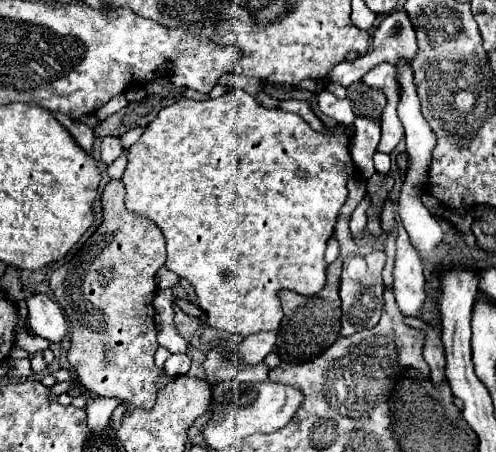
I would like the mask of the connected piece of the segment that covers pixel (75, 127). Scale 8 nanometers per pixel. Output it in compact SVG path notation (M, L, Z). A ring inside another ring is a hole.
M55 114L55 118L61 122L61 126L65 126L65 130L73 136L73 140L87 152L91 154L93 152L93 142L95 142L95 134L89 126L81 124L81 122L75 122L75 120L69 120L65 114Z

